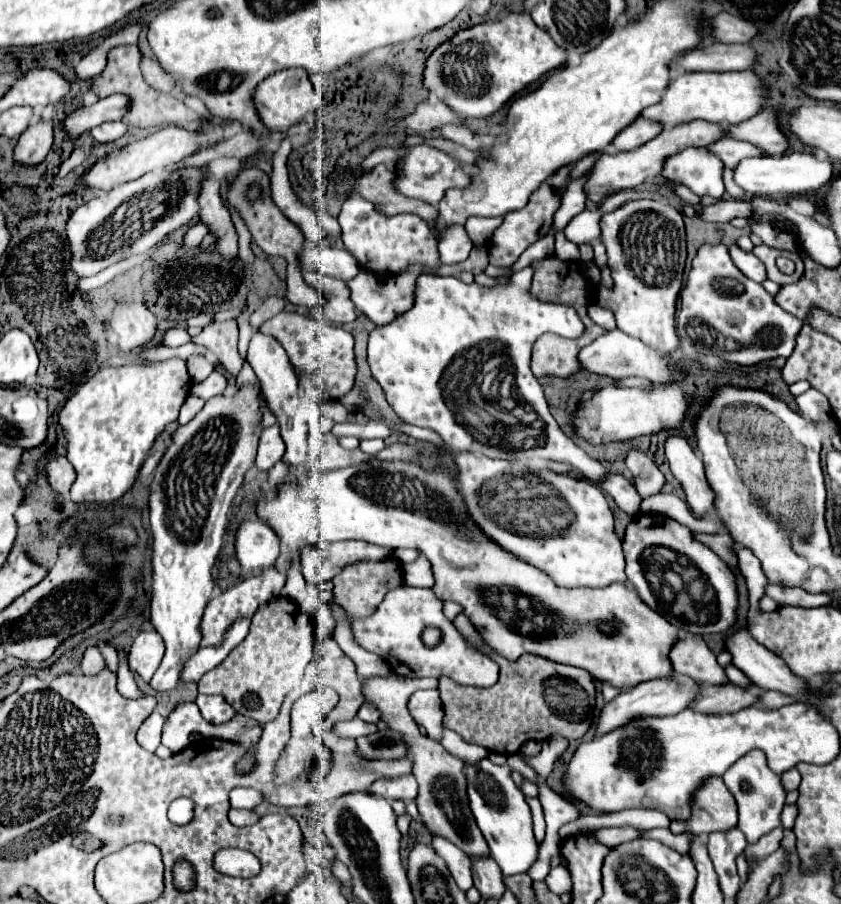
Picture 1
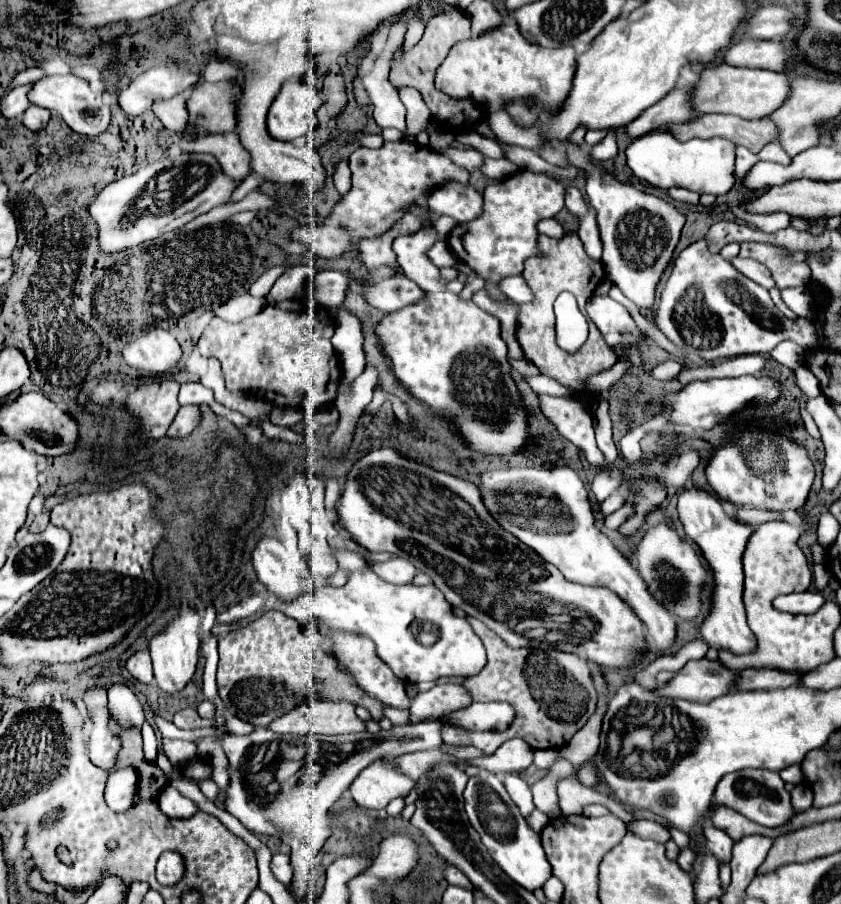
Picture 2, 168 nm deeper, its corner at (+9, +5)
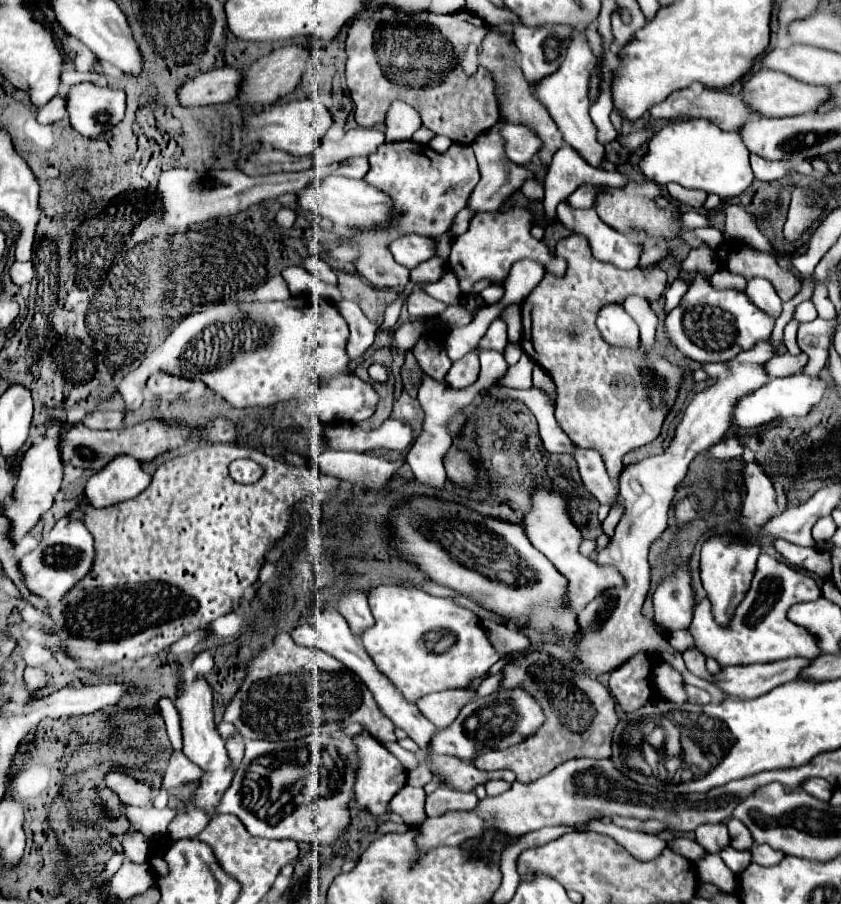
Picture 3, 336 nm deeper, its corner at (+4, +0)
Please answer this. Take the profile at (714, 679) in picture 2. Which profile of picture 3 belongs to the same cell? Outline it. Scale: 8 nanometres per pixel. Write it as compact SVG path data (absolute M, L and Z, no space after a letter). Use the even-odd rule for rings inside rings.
M783 659L781 663L757 663L753 667L723 667L723 671L715 675L715 685L733 699L755 699L777 685L797 679L805 663L811 661Z

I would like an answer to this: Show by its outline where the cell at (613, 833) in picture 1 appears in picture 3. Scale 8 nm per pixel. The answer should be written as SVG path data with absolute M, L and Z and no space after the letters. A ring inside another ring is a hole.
M679 837L679 839L671 841L669 849L673 849L675 853L679 853L679 855L683 855L687 859L693 859L693 861L699 861L699 859L703 859L707 855L707 851L701 849L697 841L687 839L687 837Z

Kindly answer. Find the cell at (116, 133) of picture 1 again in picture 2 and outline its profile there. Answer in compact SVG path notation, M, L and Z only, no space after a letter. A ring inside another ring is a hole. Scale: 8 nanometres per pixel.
M56 74L40 78L32 84L32 90L28 90L28 100L50 112L56 112L74 132L84 136L98 136L110 124L110 108L102 102L102 92L94 92L86 80L74 74Z

